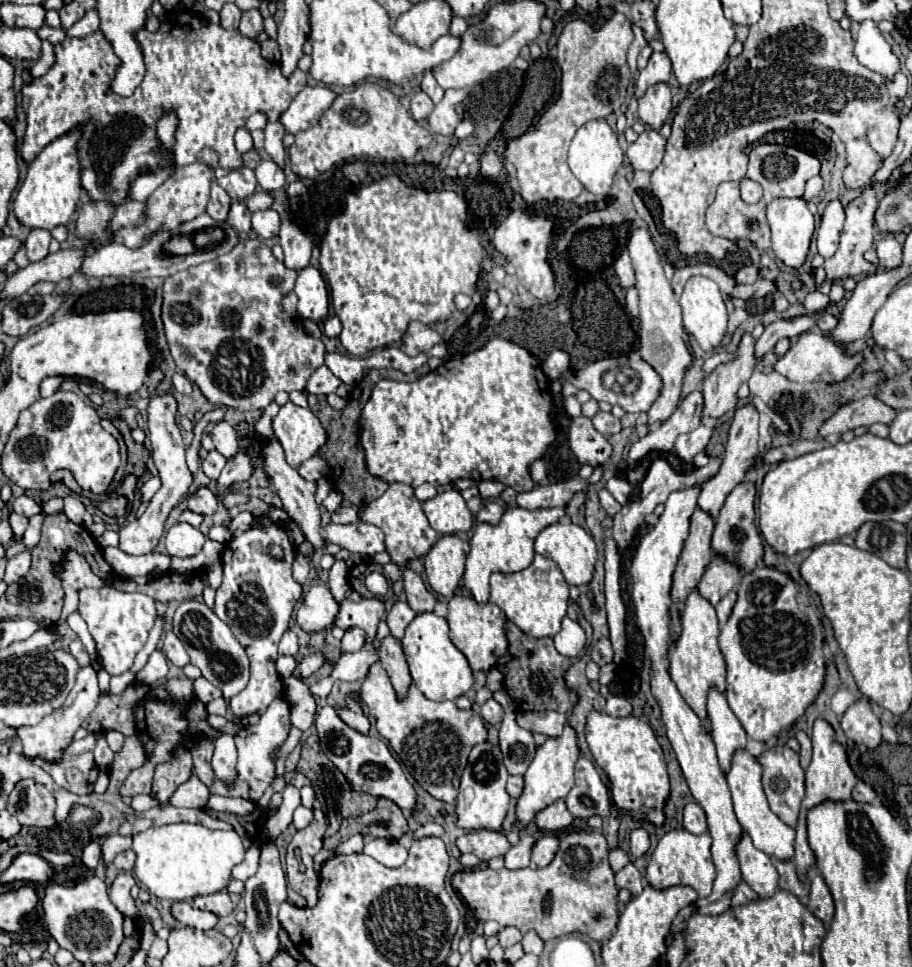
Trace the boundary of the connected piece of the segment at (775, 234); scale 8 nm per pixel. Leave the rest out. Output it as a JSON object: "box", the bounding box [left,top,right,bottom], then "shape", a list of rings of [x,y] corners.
{"box":[767,199,815,269],"shape":[[[775,199],[767,207],[771,249],[789,269],[803,267],[815,231],[813,213],[803,199]]]}

